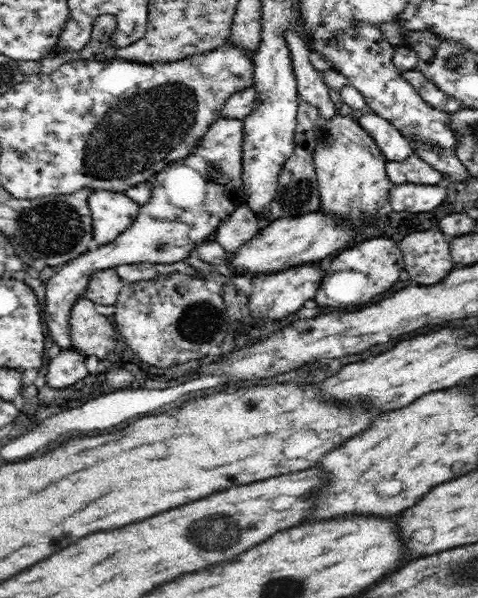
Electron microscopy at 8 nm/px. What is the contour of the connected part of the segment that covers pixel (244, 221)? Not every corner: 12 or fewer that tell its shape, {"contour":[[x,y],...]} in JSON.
{"contour":[[246,204],[219,223],[216,241],[229,253],[259,234]]}

